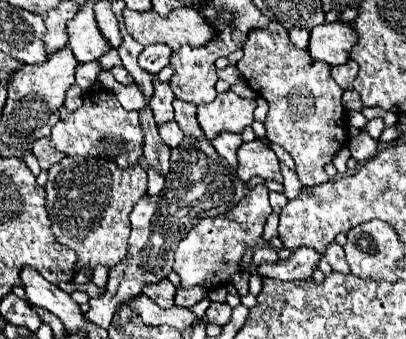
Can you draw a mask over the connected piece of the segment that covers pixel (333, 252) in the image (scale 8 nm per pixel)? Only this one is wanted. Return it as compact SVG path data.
M332 242L328 248L326 248L326 254L324 258L328 260L328 264L332 266L332 270L336 272L342 272L342 274L350 274L350 268L346 264L346 258L344 258L344 248L336 242Z

